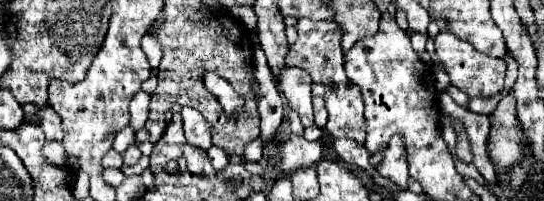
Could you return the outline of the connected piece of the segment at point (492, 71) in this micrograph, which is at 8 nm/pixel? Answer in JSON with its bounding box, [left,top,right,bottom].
[435,31,507,97]

